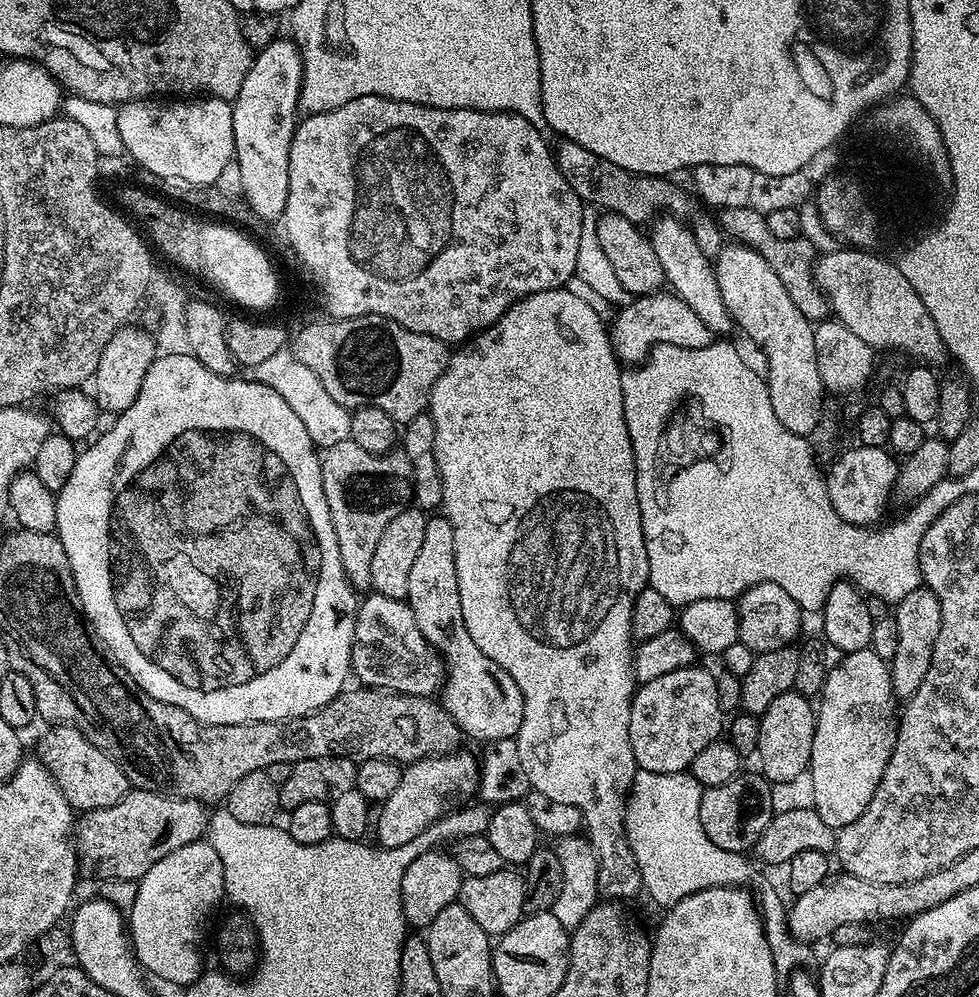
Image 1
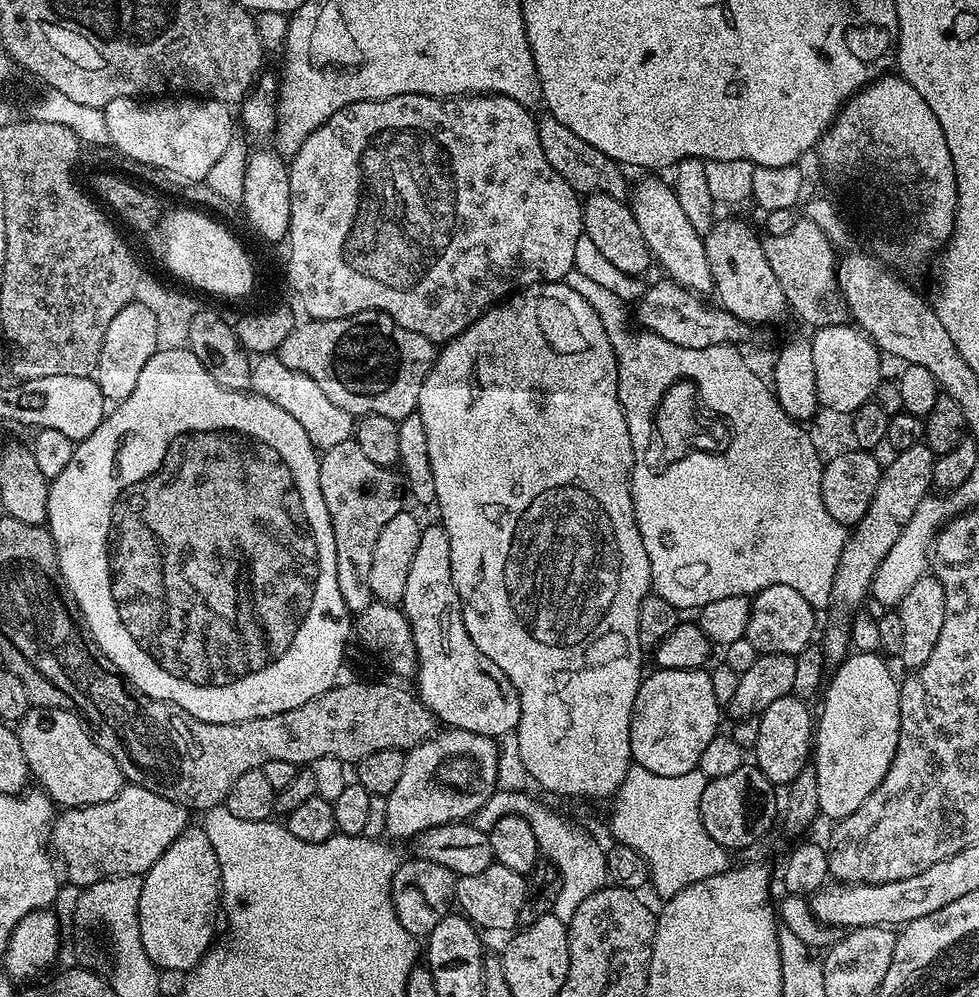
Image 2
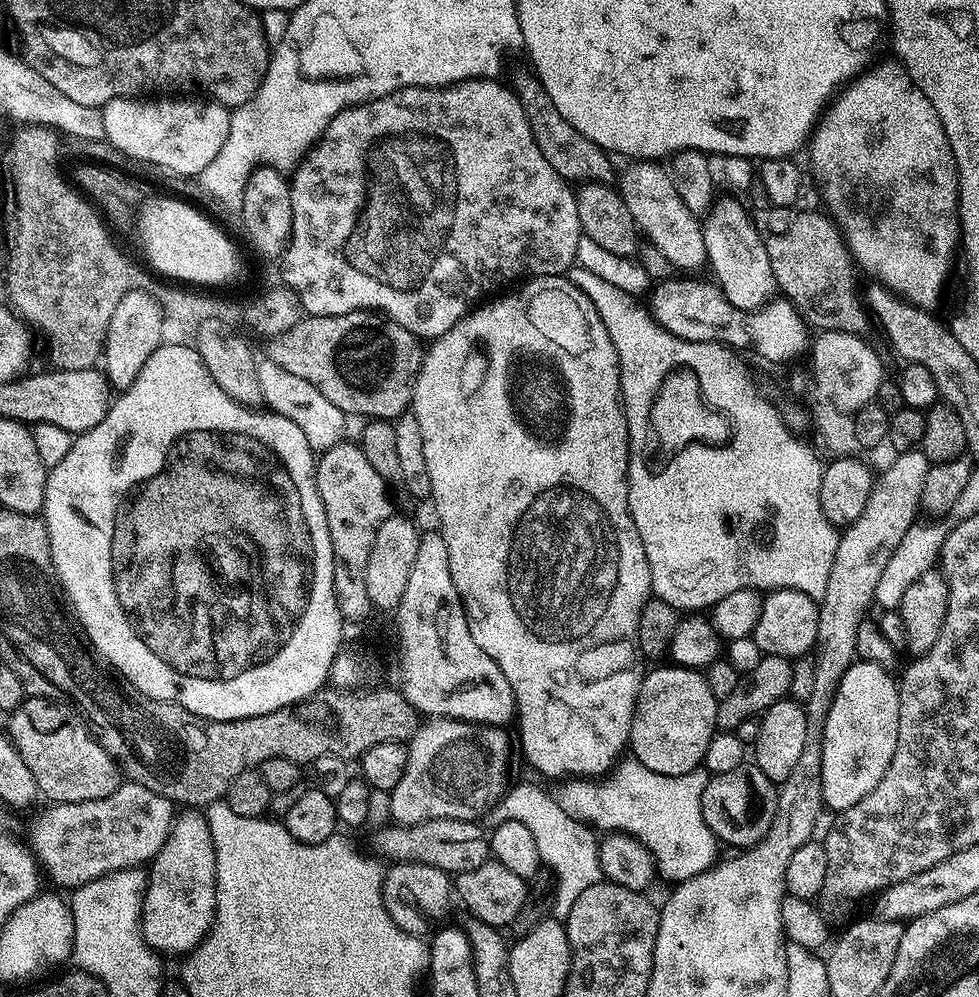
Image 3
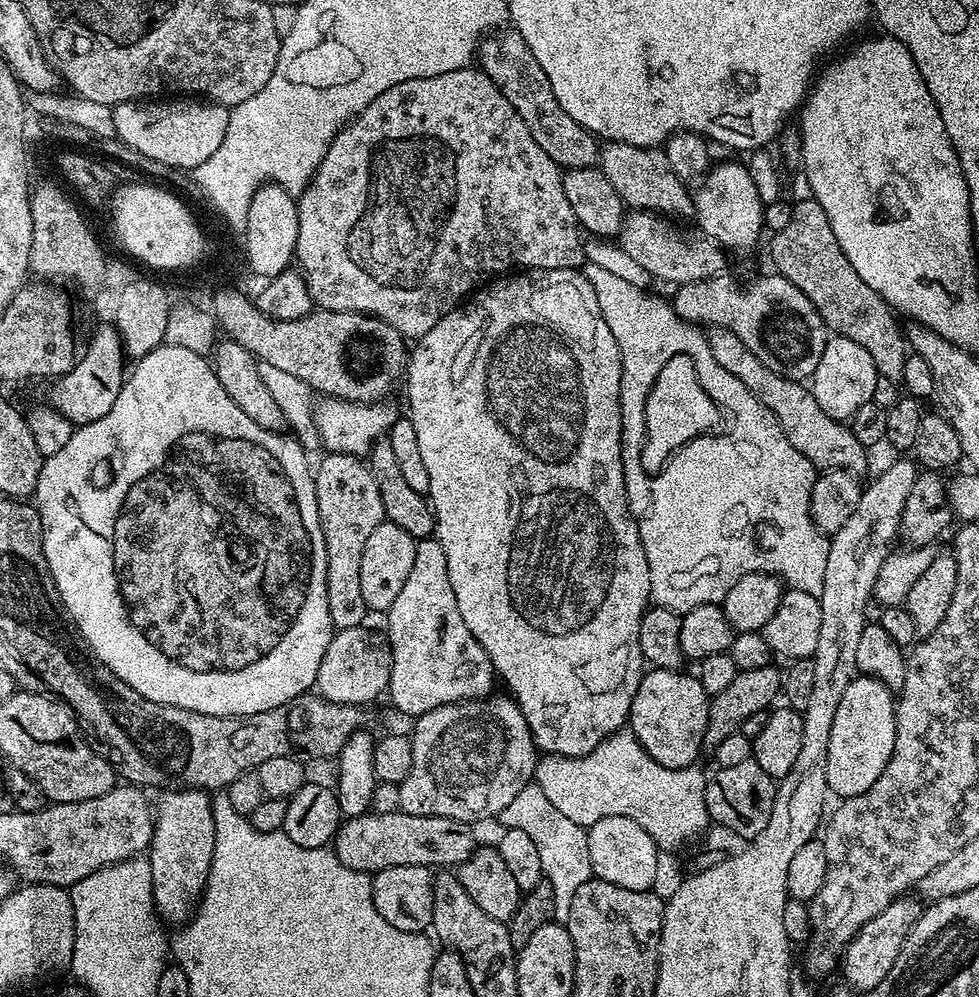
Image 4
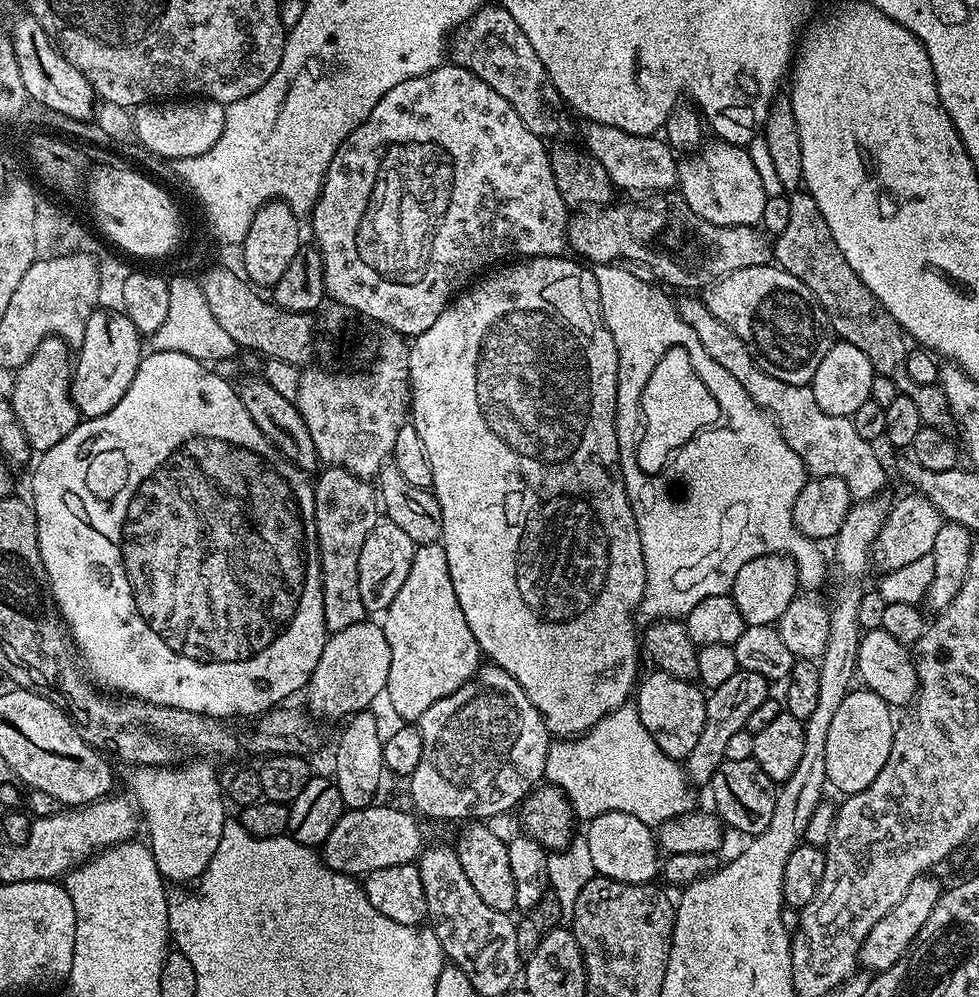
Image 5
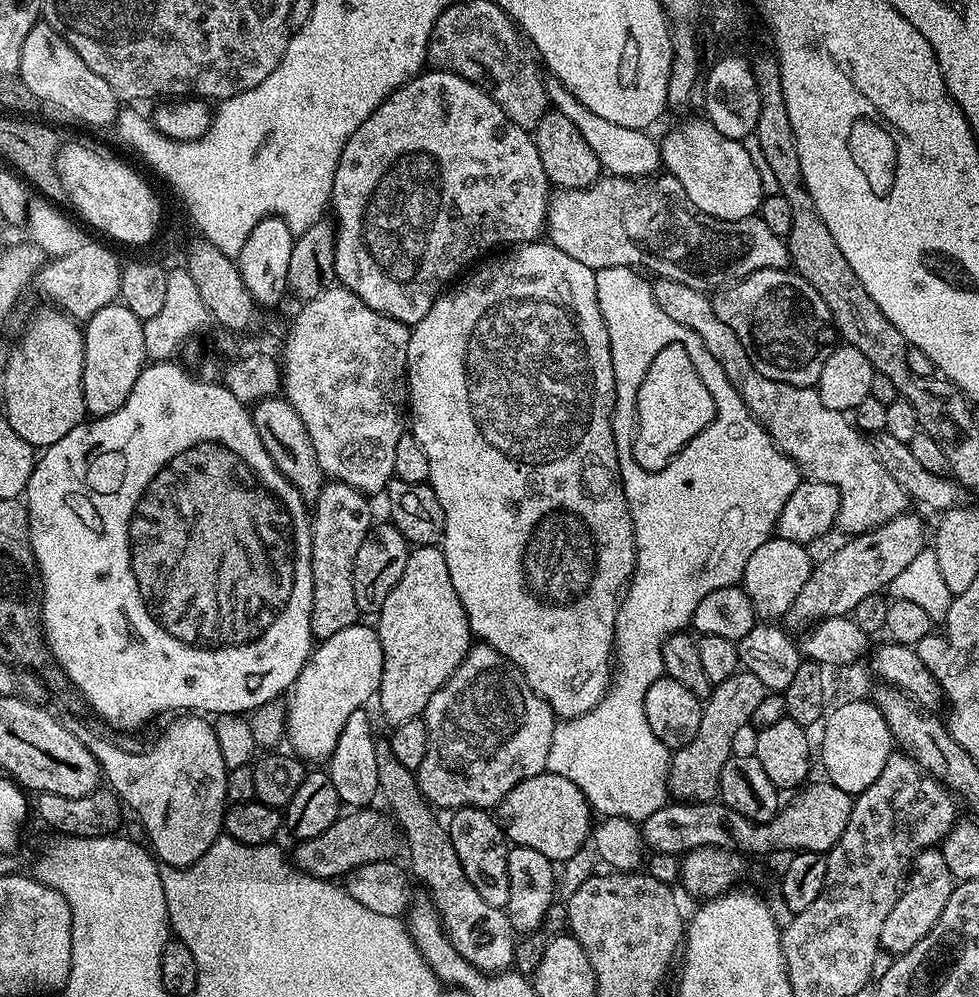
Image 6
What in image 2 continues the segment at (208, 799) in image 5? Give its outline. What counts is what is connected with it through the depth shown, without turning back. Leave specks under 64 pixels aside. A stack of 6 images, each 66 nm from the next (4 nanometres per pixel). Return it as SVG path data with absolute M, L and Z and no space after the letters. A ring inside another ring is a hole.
M195 826L185 828L184 833L177 838L172 845L166 850L166 854L162 854L162 858L158 858L158 862L154 862L154 866L150 866L150 870L144 873L141 882L141 898L138 902L138 926L141 928L142 946L145 947L145 952L152 959L153 963L160 970L165 972L180 972L179 974L187 973L188 969L193 968L197 962L204 957L205 952L212 947L214 937L212 937L212 923L215 922L216 916L218 920L218 909L221 907L222 897L220 895L220 867L218 866L218 854L212 845L211 835L207 831L204 832Z

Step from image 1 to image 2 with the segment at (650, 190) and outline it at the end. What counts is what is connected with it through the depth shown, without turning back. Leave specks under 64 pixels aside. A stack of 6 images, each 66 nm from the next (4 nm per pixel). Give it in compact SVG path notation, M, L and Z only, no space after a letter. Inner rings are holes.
M544 114L544 117L541 115L537 119L536 129L542 142L542 154L546 154L546 162L550 162L550 166L554 166L554 170L558 170L558 174L562 174L566 182L570 182L576 193L605 192L619 200L624 200L629 195L630 180L624 177L625 169L606 154L602 154L602 150L594 150L590 142L582 142L582 138L578 138L574 130L562 126L558 118L551 114Z

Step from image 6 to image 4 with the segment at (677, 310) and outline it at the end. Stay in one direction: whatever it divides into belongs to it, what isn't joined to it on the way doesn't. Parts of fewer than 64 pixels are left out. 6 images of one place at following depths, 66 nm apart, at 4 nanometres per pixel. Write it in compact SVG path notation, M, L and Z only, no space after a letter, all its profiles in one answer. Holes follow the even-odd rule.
M719 326L713 327L707 333L707 338L710 354L714 354L714 358L722 365L722 370L734 374L734 378L738 378L738 382L742 382L742 386L746 386L746 390L750 390L750 394L754 394L754 398L762 402L762 406L766 406L774 413L786 438L790 438L790 446L806 454L808 461L817 470L845 468L853 474L861 474L860 472L867 470L869 453L865 446L858 442L847 423L825 414L822 406L818 406L811 387L805 386L801 381L786 378L782 374L774 374L770 366L758 362L758 358L750 354L746 342L742 342L742 338L738 338L738 334L730 330Z

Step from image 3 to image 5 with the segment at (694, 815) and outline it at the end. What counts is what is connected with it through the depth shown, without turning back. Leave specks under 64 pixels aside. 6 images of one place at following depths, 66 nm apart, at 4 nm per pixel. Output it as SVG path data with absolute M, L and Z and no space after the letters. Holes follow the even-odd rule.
M632 702L623 704L621 708L615 708L609 716L602 717L583 736L560 738L549 743L544 780L564 792L575 815L584 822L606 814L607 811L621 811L640 818L648 825L661 826L697 807L696 796L691 792L693 789L681 761L672 760L662 754L658 742L650 738L650 730L642 726L642 718L638 718L638 710Z

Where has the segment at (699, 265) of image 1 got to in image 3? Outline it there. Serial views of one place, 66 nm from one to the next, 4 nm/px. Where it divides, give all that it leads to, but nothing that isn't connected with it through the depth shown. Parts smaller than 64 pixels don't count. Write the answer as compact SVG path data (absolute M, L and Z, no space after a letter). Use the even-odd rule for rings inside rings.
M641 160L629 163L629 168L618 176L618 191L626 202L626 210L634 218L637 229L646 232L651 243L668 259L669 265L680 268L696 268L707 261L704 229L699 215L691 212L689 206L675 190L672 175L663 163Z

